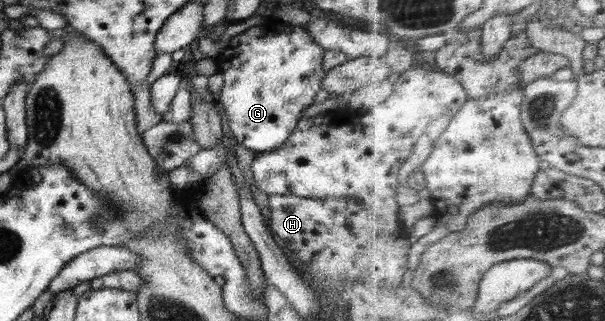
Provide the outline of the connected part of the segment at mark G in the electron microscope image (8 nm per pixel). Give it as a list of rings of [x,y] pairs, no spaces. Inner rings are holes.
[[[274,18],[267,24],[249,27],[247,31],[231,37],[228,41],[214,59],[216,73],[221,73],[225,81],[215,98],[222,108],[226,133],[235,143],[244,145],[255,153],[279,149],[297,127],[304,109],[315,101],[315,96],[322,89],[325,75],[322,61],[326,50],[303,26]]]

